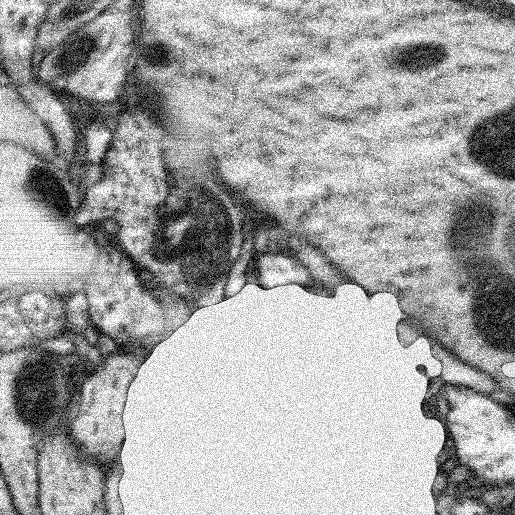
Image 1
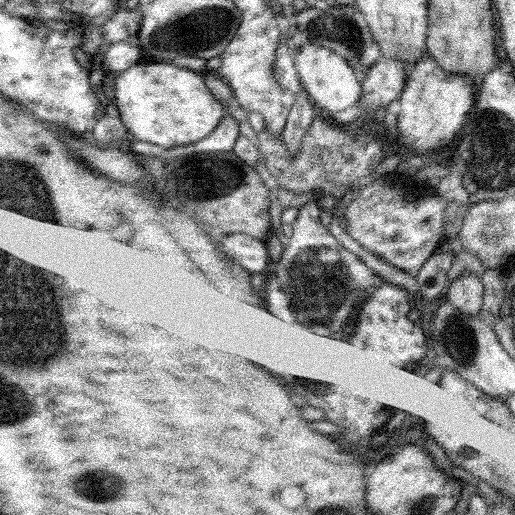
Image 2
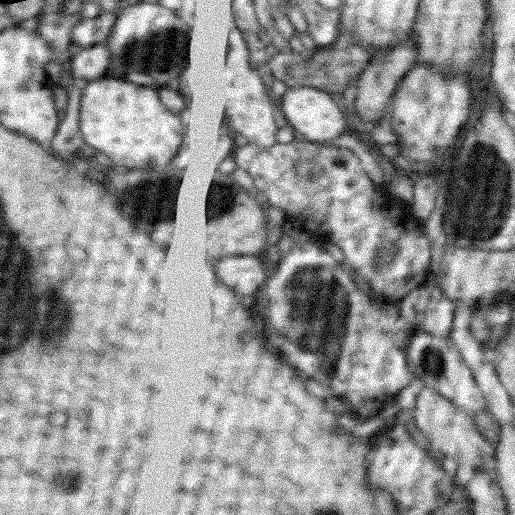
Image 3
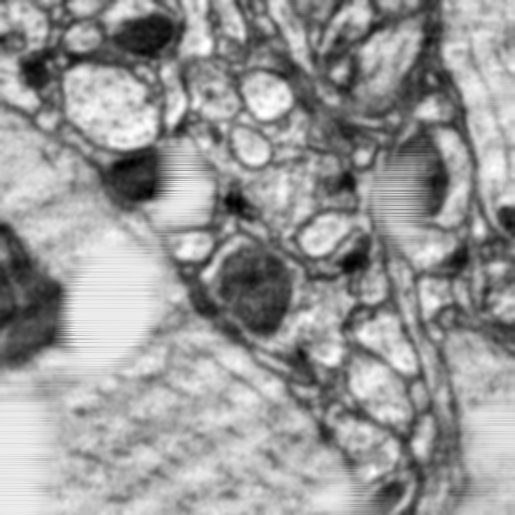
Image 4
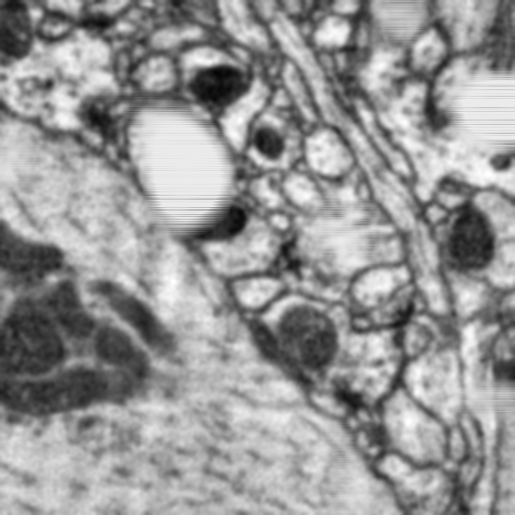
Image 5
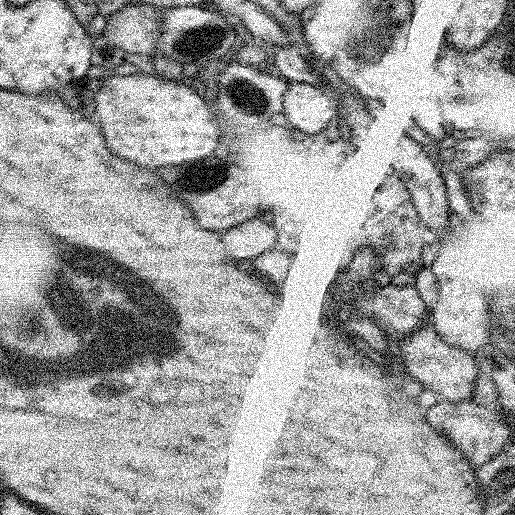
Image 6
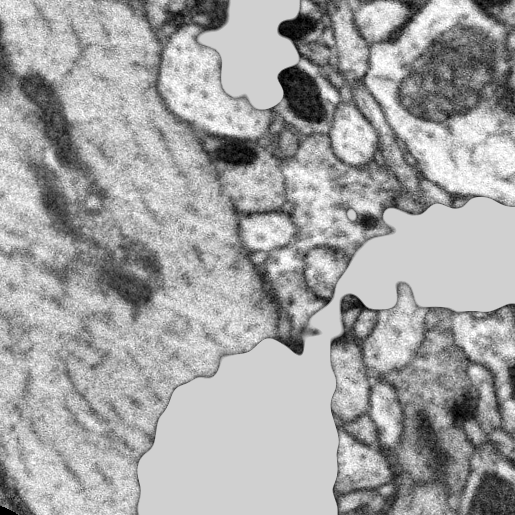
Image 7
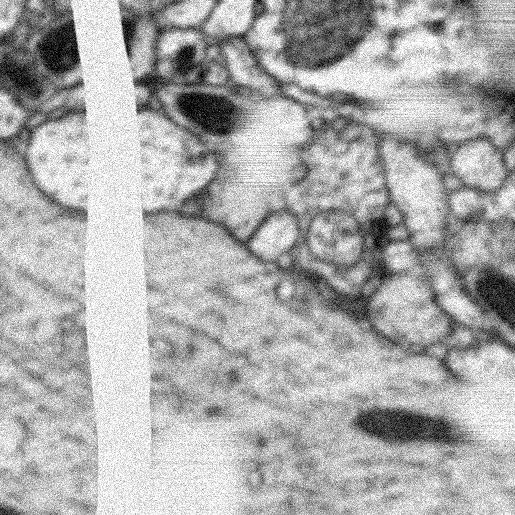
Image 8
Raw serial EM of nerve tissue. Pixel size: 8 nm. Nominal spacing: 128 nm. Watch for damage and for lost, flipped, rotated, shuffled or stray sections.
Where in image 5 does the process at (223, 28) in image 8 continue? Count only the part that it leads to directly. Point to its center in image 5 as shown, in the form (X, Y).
(331, 33)

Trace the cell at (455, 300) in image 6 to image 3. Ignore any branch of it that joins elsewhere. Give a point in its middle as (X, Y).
(438, 364)

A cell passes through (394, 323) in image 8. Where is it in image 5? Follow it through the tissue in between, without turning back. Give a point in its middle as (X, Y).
(410, 431)

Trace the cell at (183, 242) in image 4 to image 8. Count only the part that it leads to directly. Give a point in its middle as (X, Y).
(277, 235)

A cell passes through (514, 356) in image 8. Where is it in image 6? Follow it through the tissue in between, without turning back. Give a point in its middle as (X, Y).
(478, 433)

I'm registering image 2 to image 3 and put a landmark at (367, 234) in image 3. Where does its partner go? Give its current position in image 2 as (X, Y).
(376, 211)

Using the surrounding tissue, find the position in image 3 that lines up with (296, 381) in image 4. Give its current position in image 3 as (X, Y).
(357, 405)

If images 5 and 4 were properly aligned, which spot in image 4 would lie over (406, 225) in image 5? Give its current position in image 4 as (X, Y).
(351, 172)

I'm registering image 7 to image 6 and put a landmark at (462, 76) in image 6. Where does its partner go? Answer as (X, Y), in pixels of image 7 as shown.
(487, 147)

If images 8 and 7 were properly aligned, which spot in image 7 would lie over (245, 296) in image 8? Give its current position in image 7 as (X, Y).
(212, 255)

